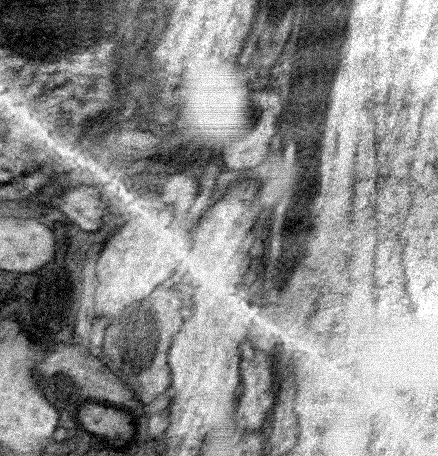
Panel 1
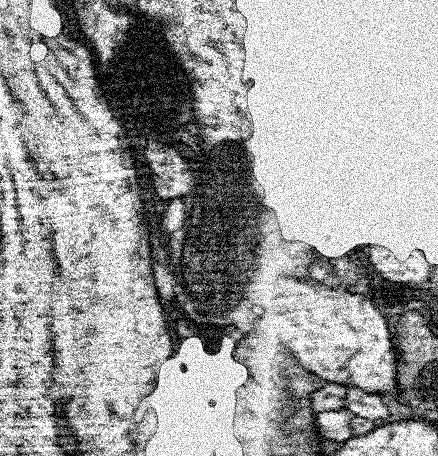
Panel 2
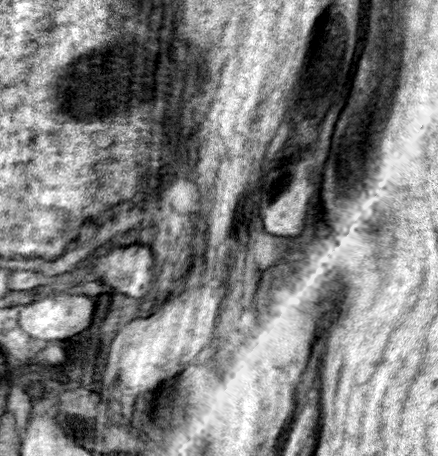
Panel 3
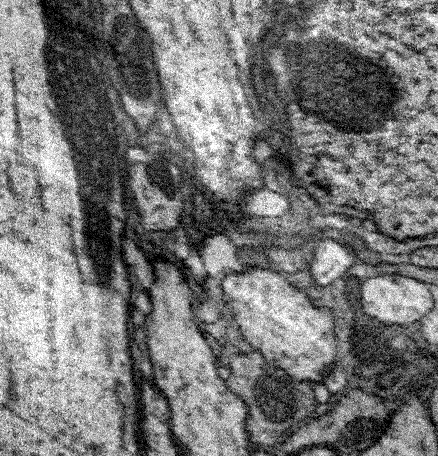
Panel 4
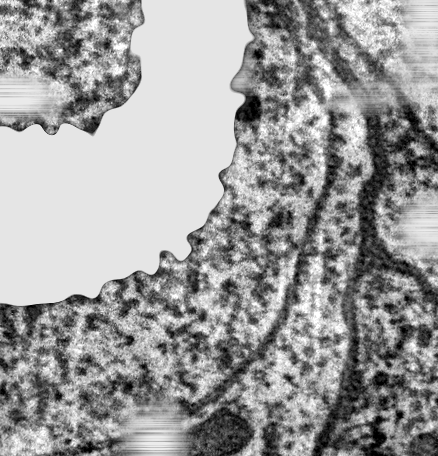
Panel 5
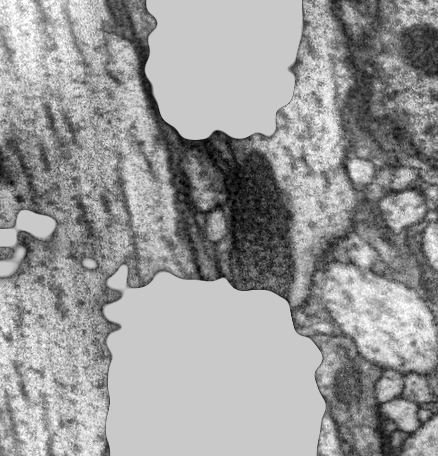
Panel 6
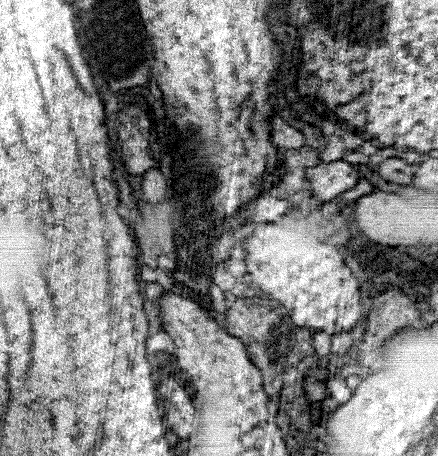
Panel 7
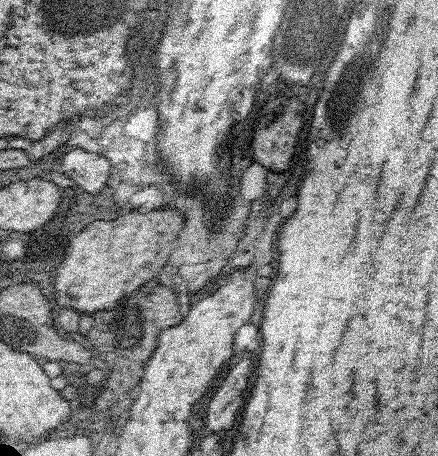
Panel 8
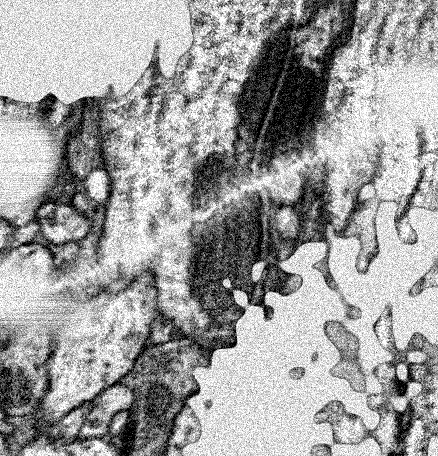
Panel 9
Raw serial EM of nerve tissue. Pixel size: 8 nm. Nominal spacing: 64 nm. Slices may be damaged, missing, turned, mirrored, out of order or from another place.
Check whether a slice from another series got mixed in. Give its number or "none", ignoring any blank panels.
5

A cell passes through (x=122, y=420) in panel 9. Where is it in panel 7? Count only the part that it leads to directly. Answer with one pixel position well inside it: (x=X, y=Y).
(x=335, y=386)

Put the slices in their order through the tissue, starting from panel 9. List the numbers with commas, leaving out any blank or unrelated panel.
9, 2, 6, 7, 8, 3, 4, 1

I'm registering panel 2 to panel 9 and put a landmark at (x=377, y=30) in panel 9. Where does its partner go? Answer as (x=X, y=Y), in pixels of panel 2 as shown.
(x=28, y=36)

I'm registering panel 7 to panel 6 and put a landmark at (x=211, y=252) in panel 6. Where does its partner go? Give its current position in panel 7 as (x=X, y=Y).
(x=144, y=217)

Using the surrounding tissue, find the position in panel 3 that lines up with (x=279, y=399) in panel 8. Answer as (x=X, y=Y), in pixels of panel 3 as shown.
(x=339, y=447)

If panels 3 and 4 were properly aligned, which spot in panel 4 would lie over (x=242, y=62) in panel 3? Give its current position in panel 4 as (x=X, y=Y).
(x=220, y=66)

